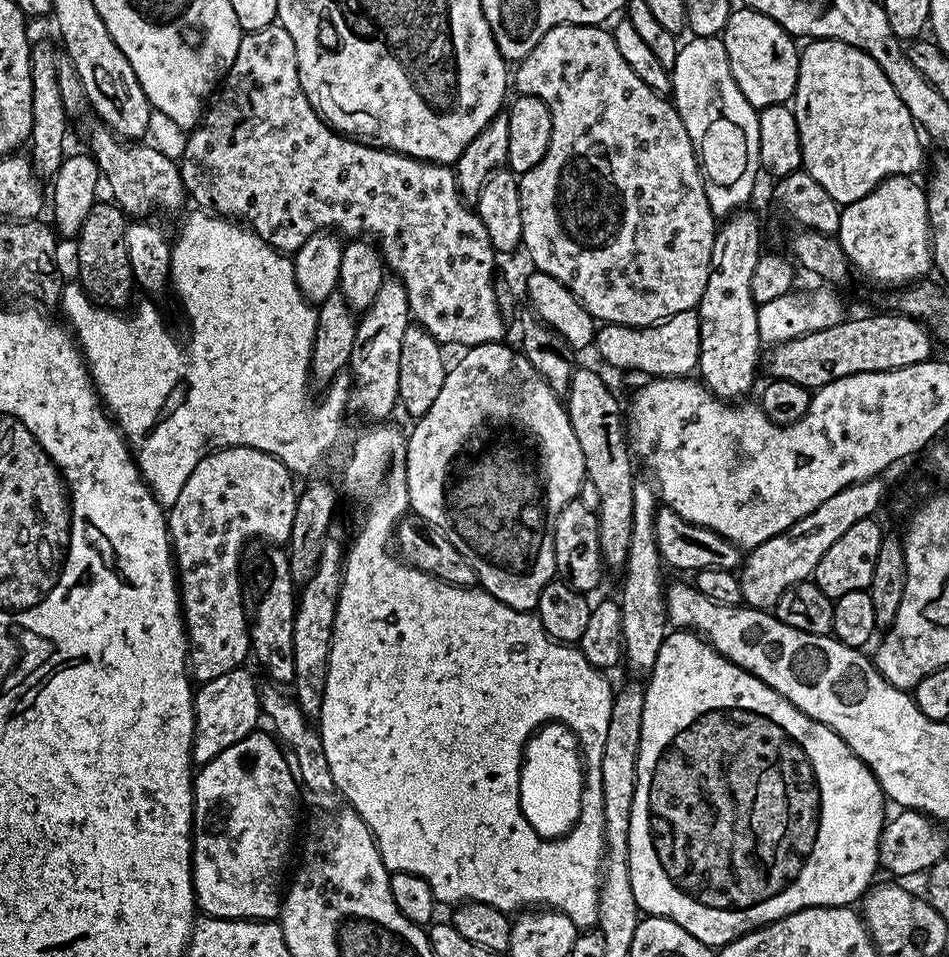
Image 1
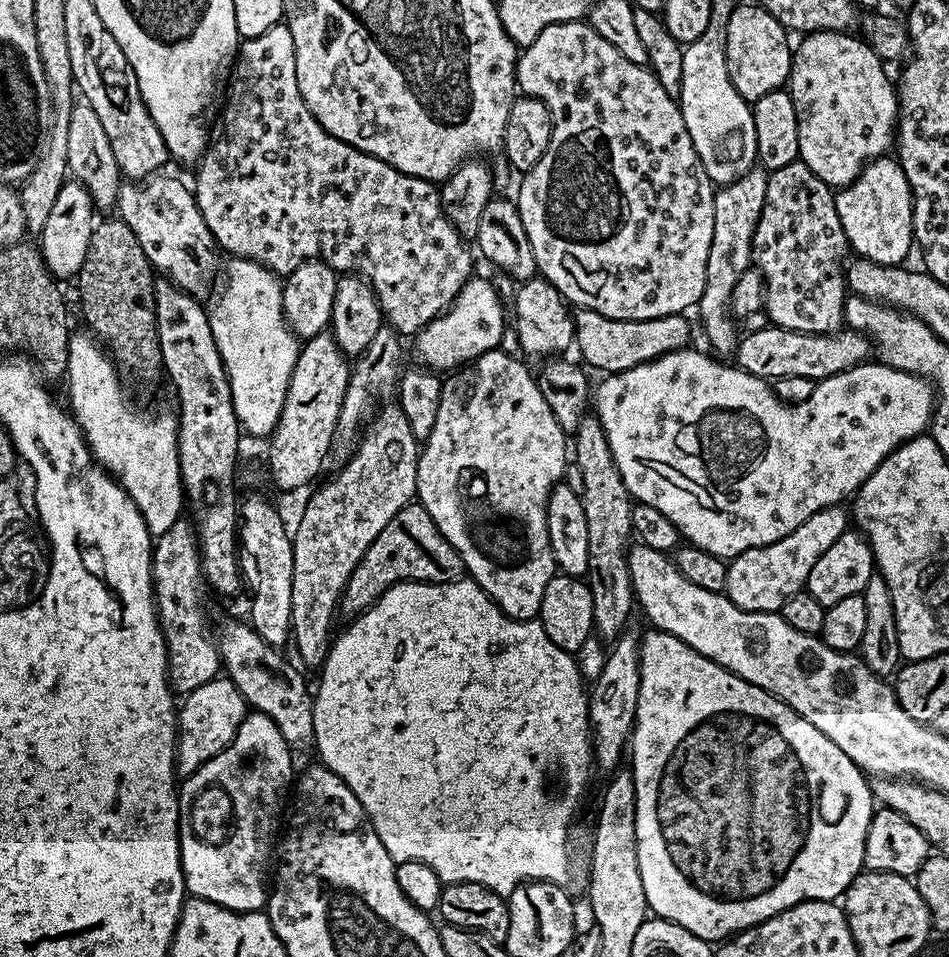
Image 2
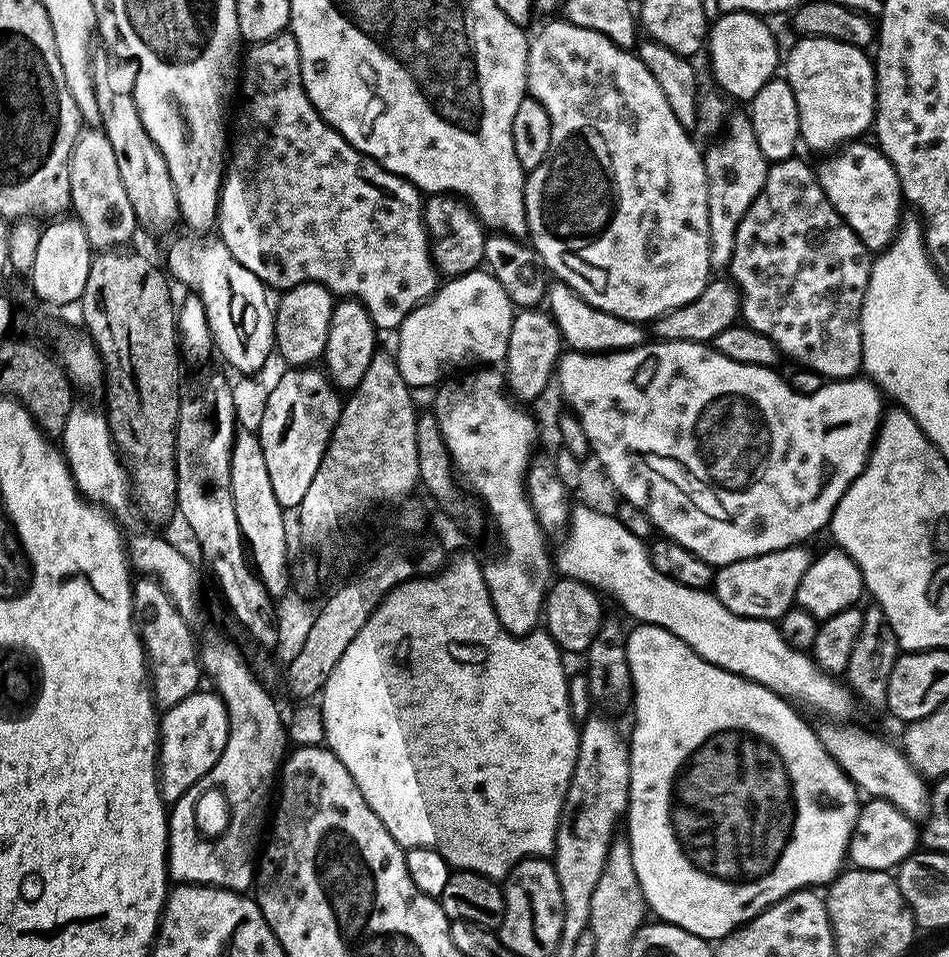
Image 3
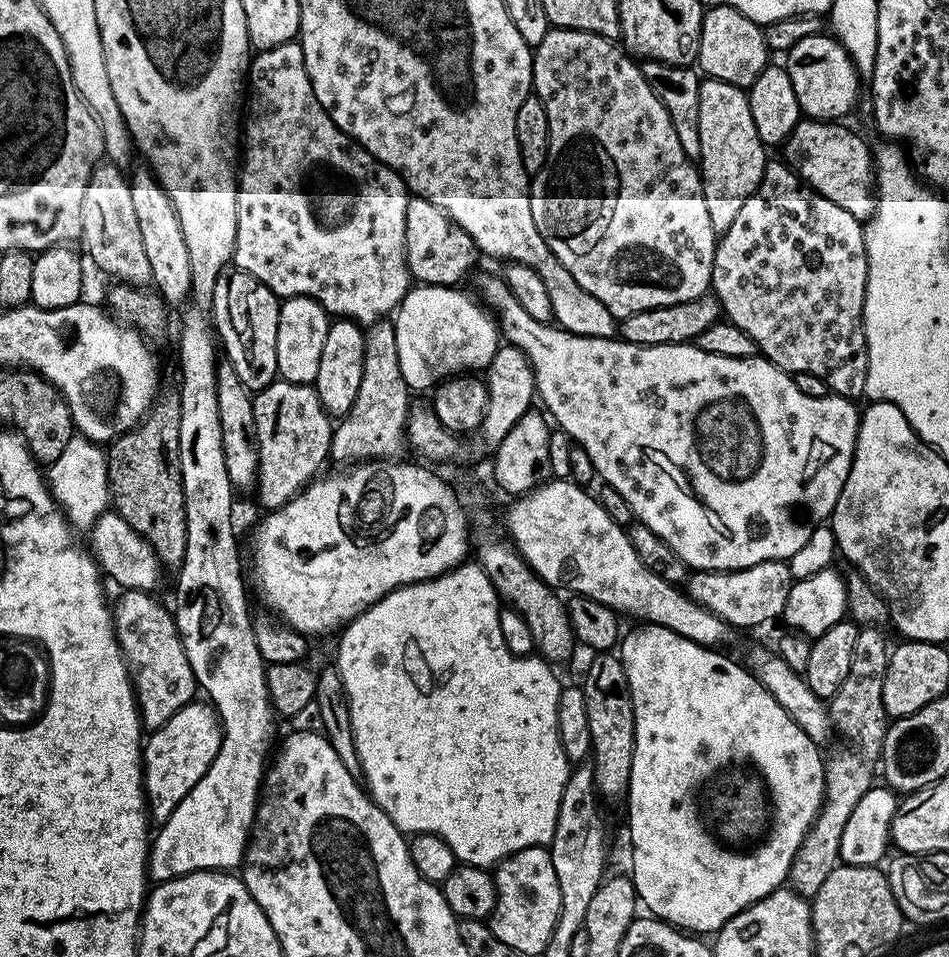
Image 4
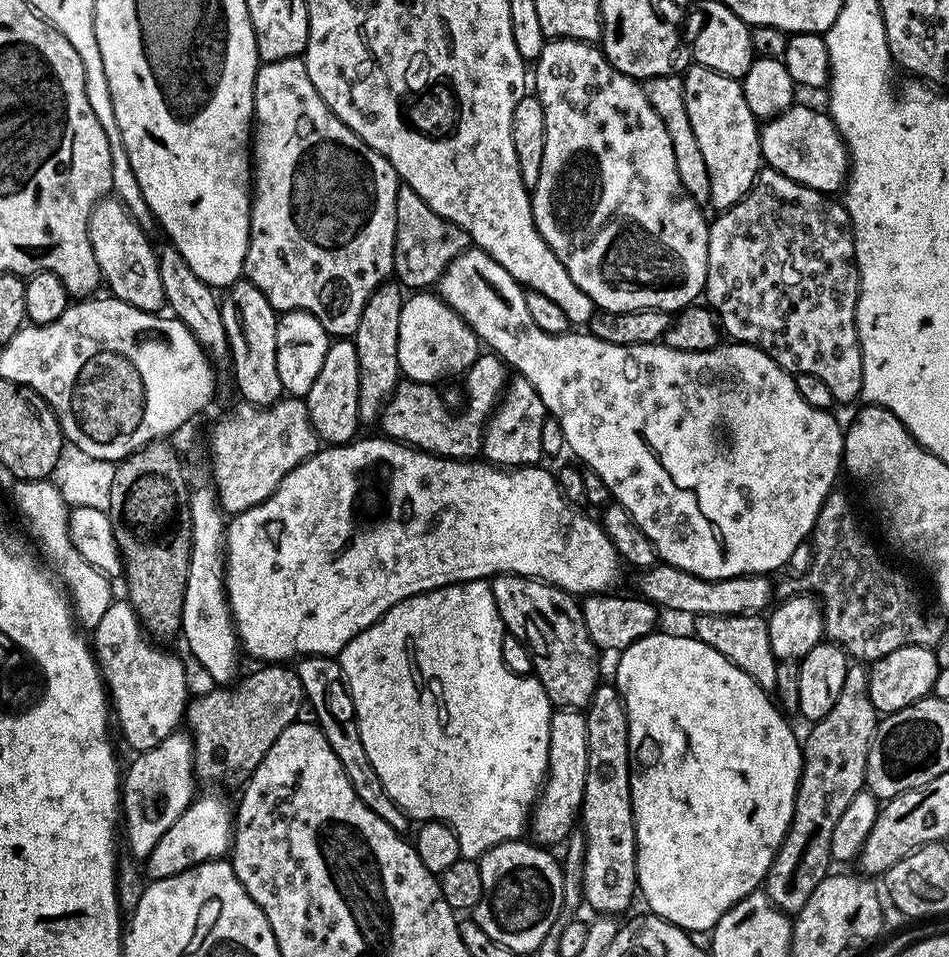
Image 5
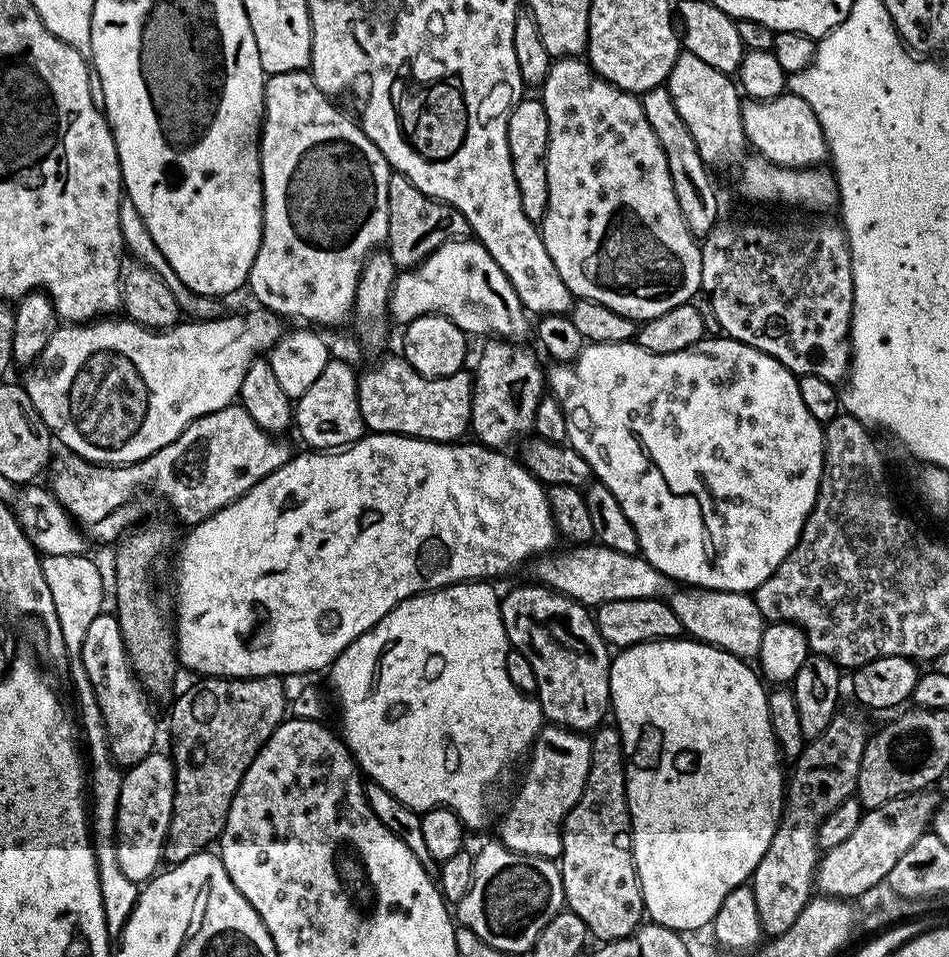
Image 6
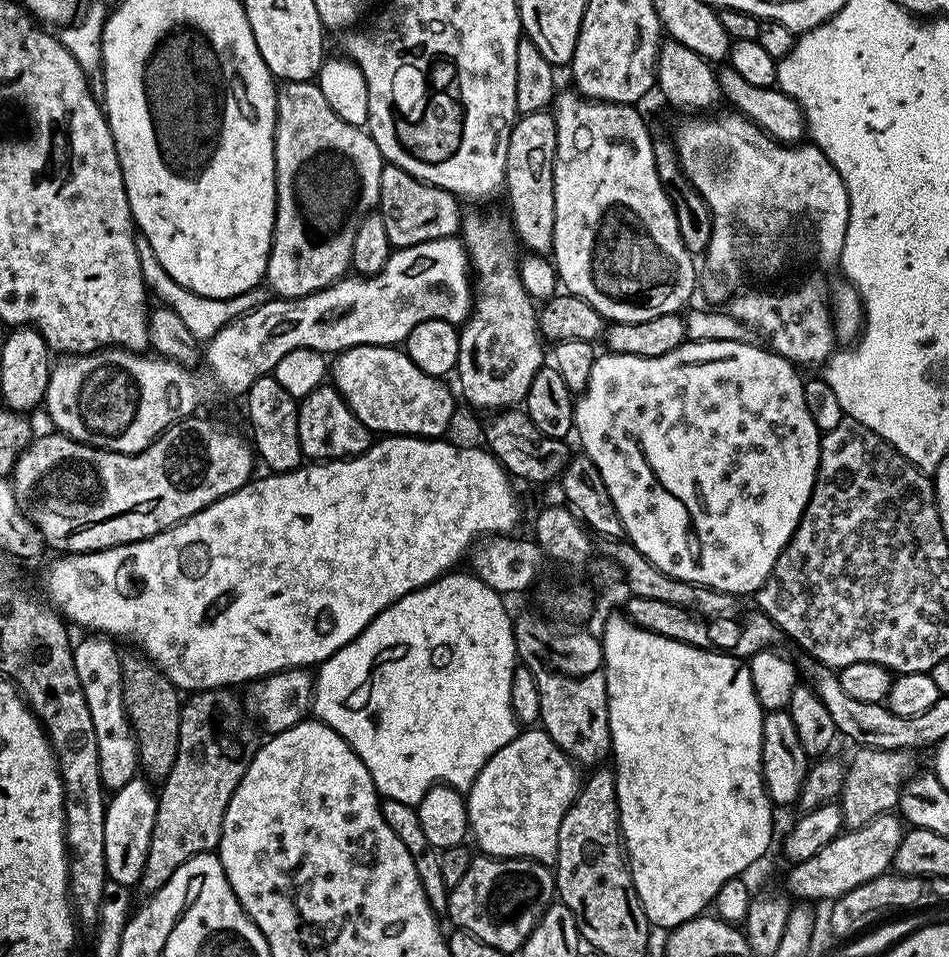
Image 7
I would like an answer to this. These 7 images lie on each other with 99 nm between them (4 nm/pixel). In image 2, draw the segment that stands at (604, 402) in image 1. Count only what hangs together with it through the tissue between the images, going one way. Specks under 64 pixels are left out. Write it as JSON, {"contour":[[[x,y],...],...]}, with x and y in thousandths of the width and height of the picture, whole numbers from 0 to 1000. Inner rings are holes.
{"contour":[[[617,433],[605,452],[605,483],[613,493],[613,533],[617,533],[617,554],[622,558],[622,587],[617,609],[626,629],[626,660],[638,671],[648,671],[659,659],[662,646],[668,639],[668,620],[662,575],[668,564],[666,555],[666,517],[651,495],[647,474],[643,474],[643,462],[639,462],[639,449],[626,433]]]}

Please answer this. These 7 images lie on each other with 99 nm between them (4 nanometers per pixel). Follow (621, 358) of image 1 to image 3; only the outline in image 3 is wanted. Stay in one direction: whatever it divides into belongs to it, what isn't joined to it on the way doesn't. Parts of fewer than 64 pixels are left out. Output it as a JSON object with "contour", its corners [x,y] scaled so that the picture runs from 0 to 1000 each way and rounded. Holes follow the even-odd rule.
{"contour":[[[589,295],[579,296],[575,322],[584,331],[593,358],[605,368],[654,368],[661,364],[672,364],[680,358],[681,347],[669,334],[656,334],[642,326],[632,326],[622,320],[601,299]]]}

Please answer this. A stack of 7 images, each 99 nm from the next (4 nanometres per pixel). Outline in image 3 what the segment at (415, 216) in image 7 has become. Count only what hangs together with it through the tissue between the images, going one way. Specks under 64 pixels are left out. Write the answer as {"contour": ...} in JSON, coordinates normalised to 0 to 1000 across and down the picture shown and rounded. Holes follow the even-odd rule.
{"contour":[[[455,203],[446,210],[447,239],[451,242],[451,258],[455,275],[465,289],[489,288],[510,276],[512,239],[502,227],[492,209],[479,203]]]}

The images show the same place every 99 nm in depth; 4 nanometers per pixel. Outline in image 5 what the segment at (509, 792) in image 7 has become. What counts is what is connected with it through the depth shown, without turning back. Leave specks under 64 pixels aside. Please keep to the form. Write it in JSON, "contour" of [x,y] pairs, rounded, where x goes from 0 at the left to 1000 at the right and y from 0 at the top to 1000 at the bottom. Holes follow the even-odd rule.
{"contour":[[[586,740],[582,746],[577,810],[558,845],[558,874],[570,884],[593,883],[604,873],[603,860],[608,860],[611,839],[615,836],[617,821],[617,747],[606,740]]]}

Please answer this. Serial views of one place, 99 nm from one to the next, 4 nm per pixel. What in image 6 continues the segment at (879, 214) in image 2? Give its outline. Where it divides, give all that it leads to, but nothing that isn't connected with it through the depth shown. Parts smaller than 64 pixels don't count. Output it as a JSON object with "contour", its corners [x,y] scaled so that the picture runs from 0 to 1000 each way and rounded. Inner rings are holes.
{"contour":[[[832,94],[825,100],[810,104],[785,103],[781,108],[782,136],[785,147],[793,160],[825,176],[855,176],[874,166],[872,149],[866,140],[866,132],[854,115],[849,102],[839,100]]]}

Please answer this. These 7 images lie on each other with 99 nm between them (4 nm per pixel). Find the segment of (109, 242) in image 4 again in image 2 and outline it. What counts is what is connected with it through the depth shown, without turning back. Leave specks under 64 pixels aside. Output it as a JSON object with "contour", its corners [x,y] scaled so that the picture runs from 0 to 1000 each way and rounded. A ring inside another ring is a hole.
{"contour":[[[87,102],[77,103],[76,107],[70,161],[75,187],[93,200],[98,214],[102,218],[121,218],[126,206],[129,181],[120,165],[120,157],[116,157],[116,144],[112,144],[112,136],[107,136],[107,127],[103,119],[99,119],[99,111],[95,111],[95,107],[91,107]]]}

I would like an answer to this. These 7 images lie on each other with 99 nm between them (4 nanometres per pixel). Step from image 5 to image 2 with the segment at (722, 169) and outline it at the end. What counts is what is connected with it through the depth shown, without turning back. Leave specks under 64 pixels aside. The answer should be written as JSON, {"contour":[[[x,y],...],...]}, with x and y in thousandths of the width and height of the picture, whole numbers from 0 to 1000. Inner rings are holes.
{"contour":[[[793,173],[782,186],[753,197],[752,249],[748,249],[748,270],[744,270],[744,299],[740,303],[736,325],[742,338],[742,351],[746,354],[745,363],[759,374],[770,373],[776,367],[778,346],[771,340],[773,334],[769,329],[769,319],[778,290],[782,290],[795,272],[792,250],[799,228],[803,228],[808,193],[809,180],[804,175]]]}

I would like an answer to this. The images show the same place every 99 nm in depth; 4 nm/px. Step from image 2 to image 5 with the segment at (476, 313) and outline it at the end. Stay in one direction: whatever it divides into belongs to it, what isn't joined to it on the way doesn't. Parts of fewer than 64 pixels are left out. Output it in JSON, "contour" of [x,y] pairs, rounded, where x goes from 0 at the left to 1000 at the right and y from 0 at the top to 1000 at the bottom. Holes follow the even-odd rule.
{"contour":[[[443,303],[427,312],[424,320],[424,336],[419,336],[419,378],[423,390],[429,396],[458,402],[459,397],[468,397],[471,393],[484,394],[492,390],[507,368],[508,359],[503,355],[501,345],[469,313],[464,312],[463,308]]]}

